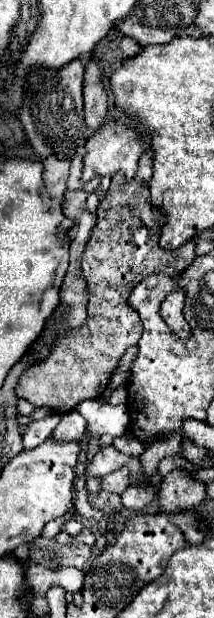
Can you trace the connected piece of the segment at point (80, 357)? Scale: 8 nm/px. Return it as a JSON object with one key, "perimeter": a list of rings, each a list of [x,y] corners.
{"perimeter":[[[112,178],[108,192],[98,204],[98,224],[86,244],[82,256],[82,274],[88,282],[88,322],[80,330],[68,334],[48,360],[34,364],[24,374],[24,380],[16,386],[18,398],[32,402],[34,406],[52,408],[52,412],[66,414],[74,410],[82,400],[100,398],[108,388],[114,368],[122,354],[138,344],[142,336],[142,322],[136,310],[128,304],[132,288],[150,274],[178,274],[194,260],[194,242],[184,244],[178,250],[158,248],[158,224],[160,212],[150,204],[148,186],[136,180]]]}

